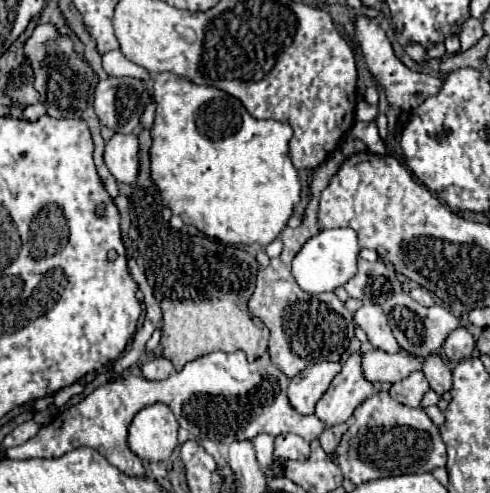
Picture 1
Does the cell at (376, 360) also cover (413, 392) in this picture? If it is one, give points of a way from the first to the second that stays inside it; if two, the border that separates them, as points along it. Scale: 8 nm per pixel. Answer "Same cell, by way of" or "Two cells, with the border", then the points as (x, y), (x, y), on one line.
Two cells, with the border (392, 384), (402, 381), (402, 379), (405, 379), (414, 371), (421, 370)

